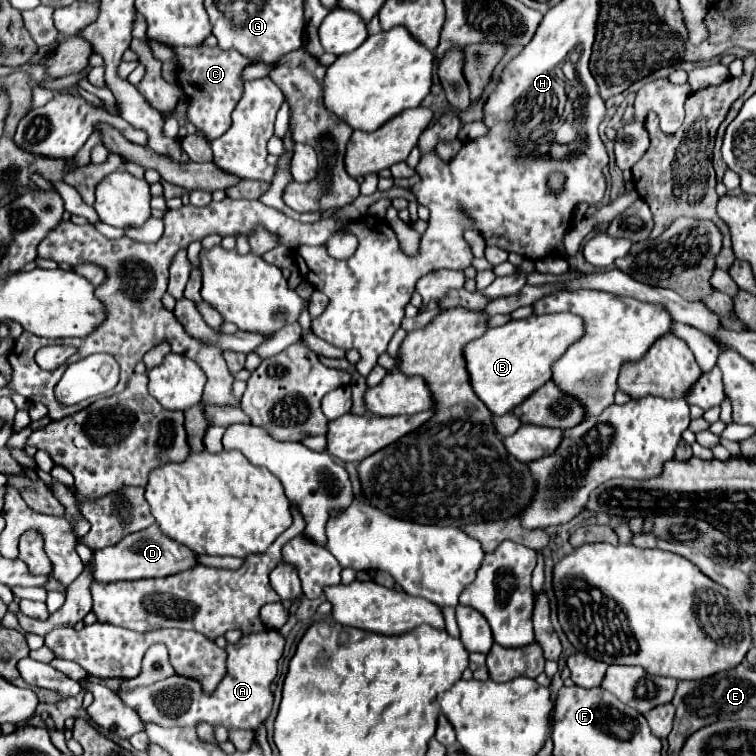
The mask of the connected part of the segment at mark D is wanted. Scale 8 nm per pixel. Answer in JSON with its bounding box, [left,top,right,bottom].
[91,524,197,582]

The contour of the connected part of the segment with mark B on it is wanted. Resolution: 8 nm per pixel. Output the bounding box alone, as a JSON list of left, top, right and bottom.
[465,314,585,414]

